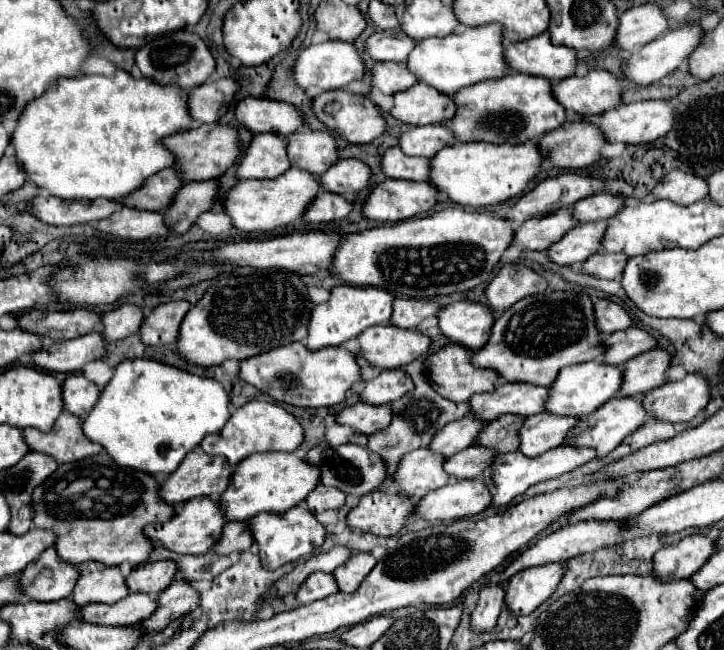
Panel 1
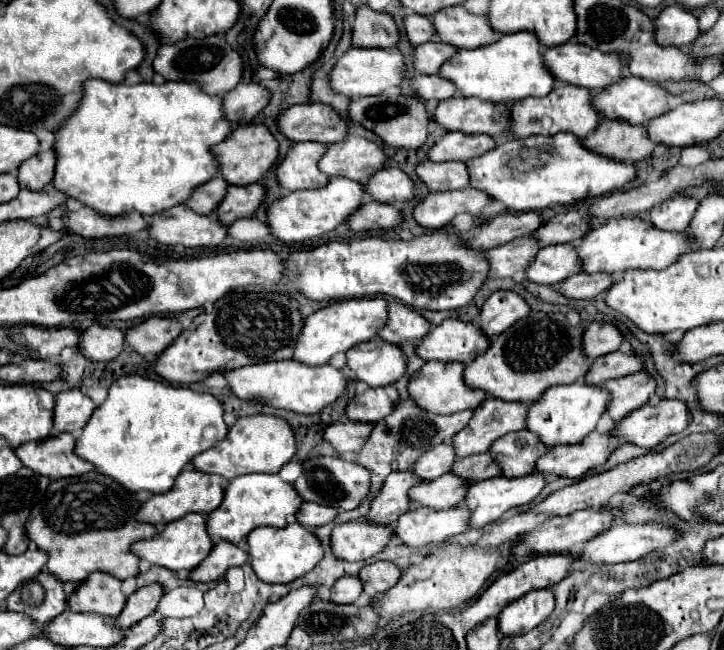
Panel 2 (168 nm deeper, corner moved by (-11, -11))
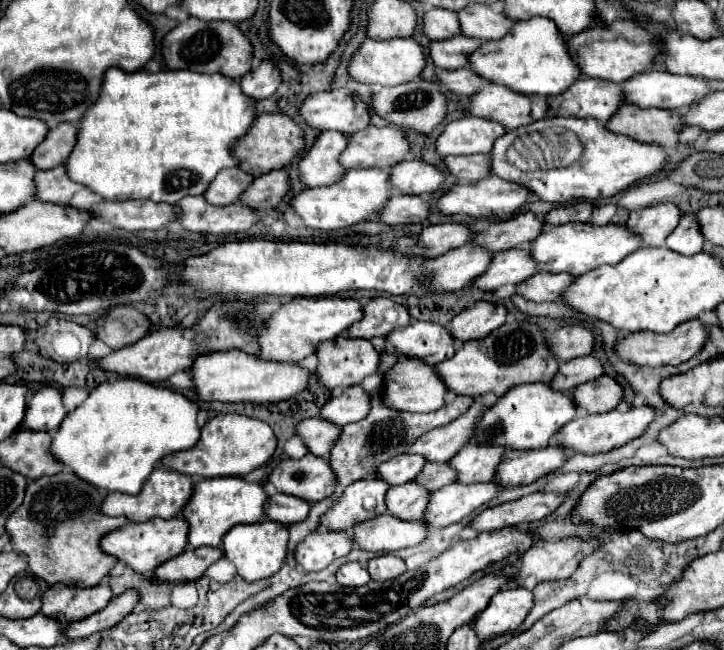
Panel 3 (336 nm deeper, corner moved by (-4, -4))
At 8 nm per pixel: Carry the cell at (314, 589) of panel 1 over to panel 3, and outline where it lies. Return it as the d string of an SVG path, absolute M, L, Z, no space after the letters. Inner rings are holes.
M346 563L338 569L336 573L336 581L340 585L348 585L348 587L360 587L366 585L370 581L370 573L368 569L364 569L360 563Z

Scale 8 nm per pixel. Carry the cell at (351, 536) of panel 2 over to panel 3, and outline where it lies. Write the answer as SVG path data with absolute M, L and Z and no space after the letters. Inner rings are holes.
M312 531L304 541L298 543L294 551L296 563L304 571L322 571L334 559L344 557L352 551L352 541L348 541L346 531Z

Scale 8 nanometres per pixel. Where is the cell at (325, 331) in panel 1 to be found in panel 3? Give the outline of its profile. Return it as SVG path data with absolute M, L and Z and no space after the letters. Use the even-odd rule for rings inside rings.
M296 297L288 303L284 303L278 311L274 311L264 331L256 337L258 341L258 357L264 361L298 361L314 353L316 345L322 341L328 341L332 337L342 335L348 325L358 321L362 317L360 303L352 299L340 299L340 297Z

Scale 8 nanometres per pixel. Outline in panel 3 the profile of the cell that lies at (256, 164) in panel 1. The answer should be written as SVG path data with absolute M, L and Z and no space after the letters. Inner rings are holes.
M322 131L314 147L300 159L300 177L308 187L334 185L338 183L346 169L340 165L340 153L348 147L348 137L340 131Z

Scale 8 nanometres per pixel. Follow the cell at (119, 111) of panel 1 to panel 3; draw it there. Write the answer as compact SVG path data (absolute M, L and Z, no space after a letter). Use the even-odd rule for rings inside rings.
M108 69L100 101L92 105L88 117L80 121L78 143L66 161L68 175L72 181L90 187L108 201L160 197L156 199L160 203L178 203L186 195L206 193L208 185L222 169L240 165L230 149L248 133L254 119L256 109L252 99L242 93L240 83L232 77L220 73L194 73L190 69L162 69L158 73L124 73L122 69Z

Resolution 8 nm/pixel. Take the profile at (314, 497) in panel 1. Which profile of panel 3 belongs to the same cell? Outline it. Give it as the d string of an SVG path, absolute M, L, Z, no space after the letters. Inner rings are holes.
M276 493L276 495L268 497L264 513L272 521L278 521L282 525L292 525L292 523L302 521L304 515L308 515L308 509L310 507L304 499L296 499L292 495Z

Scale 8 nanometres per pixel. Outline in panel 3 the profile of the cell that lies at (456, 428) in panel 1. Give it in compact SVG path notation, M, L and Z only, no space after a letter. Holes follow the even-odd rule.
M402 453L400 457L396 457L392 461L384 461L382 465L378 465L374 477L388 483L390 487L404 485L404 483L412 481L412 477L416 477L416 473L420 473L424 463L426 463L424 457Z

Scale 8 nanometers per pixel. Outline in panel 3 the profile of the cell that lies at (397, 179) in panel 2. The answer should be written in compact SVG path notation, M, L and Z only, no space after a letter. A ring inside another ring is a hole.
M402 161L392 169L392 187L404 195L430 197L440 191L446 179L446 171L426 163L426 161Z

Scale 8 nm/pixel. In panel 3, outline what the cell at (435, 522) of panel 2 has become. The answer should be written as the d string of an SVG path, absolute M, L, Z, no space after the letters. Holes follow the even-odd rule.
M378 515L360 525L354 525L352 541L362 551L398 551L418 545L428 533L424 521L396 521L396 517Z

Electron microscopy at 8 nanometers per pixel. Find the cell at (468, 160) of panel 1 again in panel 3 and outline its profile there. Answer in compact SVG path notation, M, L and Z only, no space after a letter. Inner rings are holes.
M552 117L546 119L548 125L560 125L566 127L570 131L574 131L578 135L578 139L584 145L584 153L582 159L570 167L562 167L562 169L536 169L536 171L522 171L516 165L512 165L506 157L510 145L514 145L514 139L530 133L530 131L542 131L544 129L544 121L538 121L530 127L520 127L514 131L508 131L504 137L500 137L494 143L492 149L492 171L494 175L506 179L506 181L516 181L528 189L532 189L540 199L544 201L552 201L552 203L566 203L566 201L576 201L576 199L606 199L606 197L614 197L620 191L630 189L632 185L646 181L650 177L654 177L656 173L660 173L666 163L668 163L668 153L664 151L662 145L658 143L640 143L632 137L626 135L616 135L612 133L604 123L600 123L598 119L562 119L562 117Z

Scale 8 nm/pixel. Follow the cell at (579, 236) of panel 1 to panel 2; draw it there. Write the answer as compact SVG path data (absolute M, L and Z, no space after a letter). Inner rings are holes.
M547 244L539 250L535 262L527 268L525 278L537 284L559 284L563 278L583 272L575 244Z

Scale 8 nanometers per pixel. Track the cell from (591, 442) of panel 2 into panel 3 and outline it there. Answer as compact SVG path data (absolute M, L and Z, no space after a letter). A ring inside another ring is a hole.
M548 445L540 451L506 451L496 475L494 483L500 487L514 487L514 485L528 485L536 479L560 469L560 465L566 461L564 449L556 445Z

